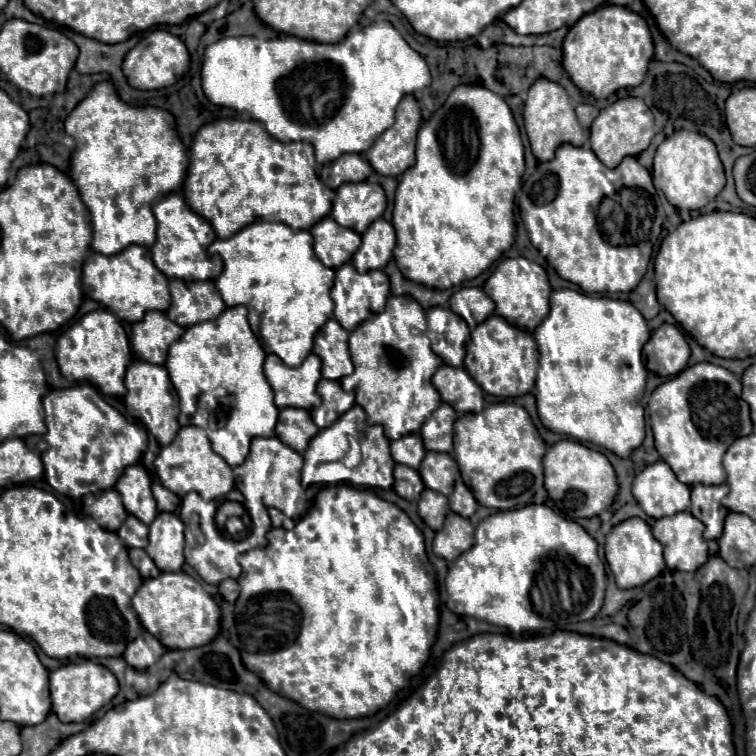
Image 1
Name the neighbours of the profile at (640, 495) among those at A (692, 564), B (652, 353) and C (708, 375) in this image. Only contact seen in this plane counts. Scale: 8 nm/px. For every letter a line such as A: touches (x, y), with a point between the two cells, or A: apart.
A: touches (671, 514)
B: apart
C: touches (675, 473)

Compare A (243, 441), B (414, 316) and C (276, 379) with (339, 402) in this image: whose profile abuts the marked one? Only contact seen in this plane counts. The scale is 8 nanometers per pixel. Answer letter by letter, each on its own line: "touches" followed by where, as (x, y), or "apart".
A: apart
B: touches (347, 391)
C: touches (318, 394)

